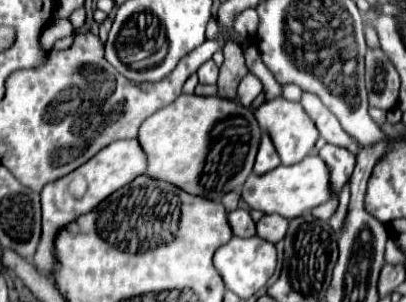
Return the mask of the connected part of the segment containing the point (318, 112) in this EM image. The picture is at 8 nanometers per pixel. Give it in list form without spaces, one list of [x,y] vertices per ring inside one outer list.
[[[303,93],[301,97],[301,105],[303,109],[307,111],[307,115],[313,119],[315,127],[319,129],[321,137],[331,143],[331,145],[339,145],[339,147],[345,147],[349,149],[351,153],[359,153],[359,143],[355,143],[355,139],[351,139],[351,135],[345,135],[343,127],[339,125],[337,117],[327,109],[323,107],[323,103],[319,101],[317,95],[311,95],[311,93]]]

